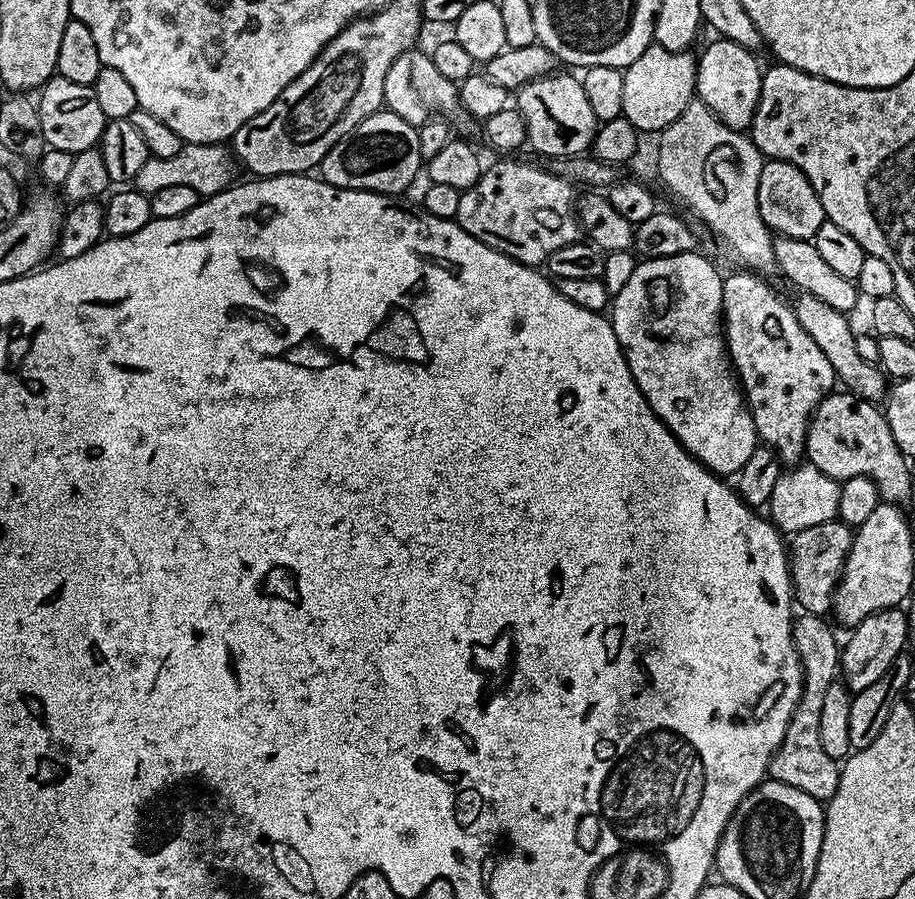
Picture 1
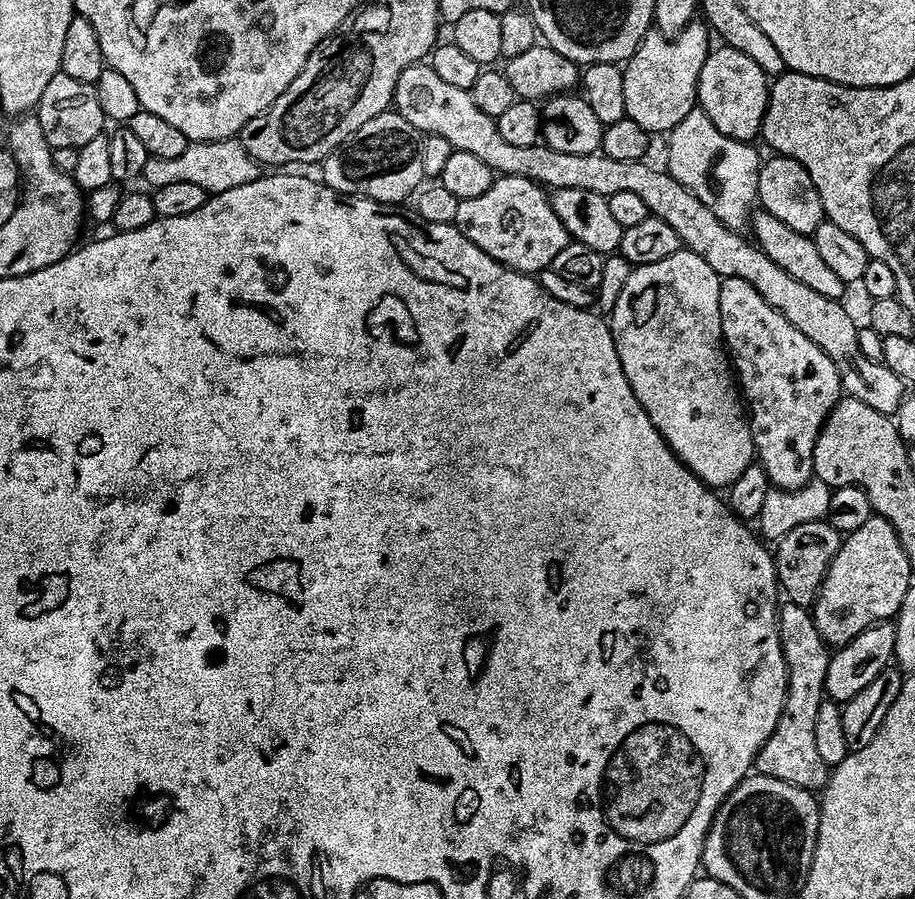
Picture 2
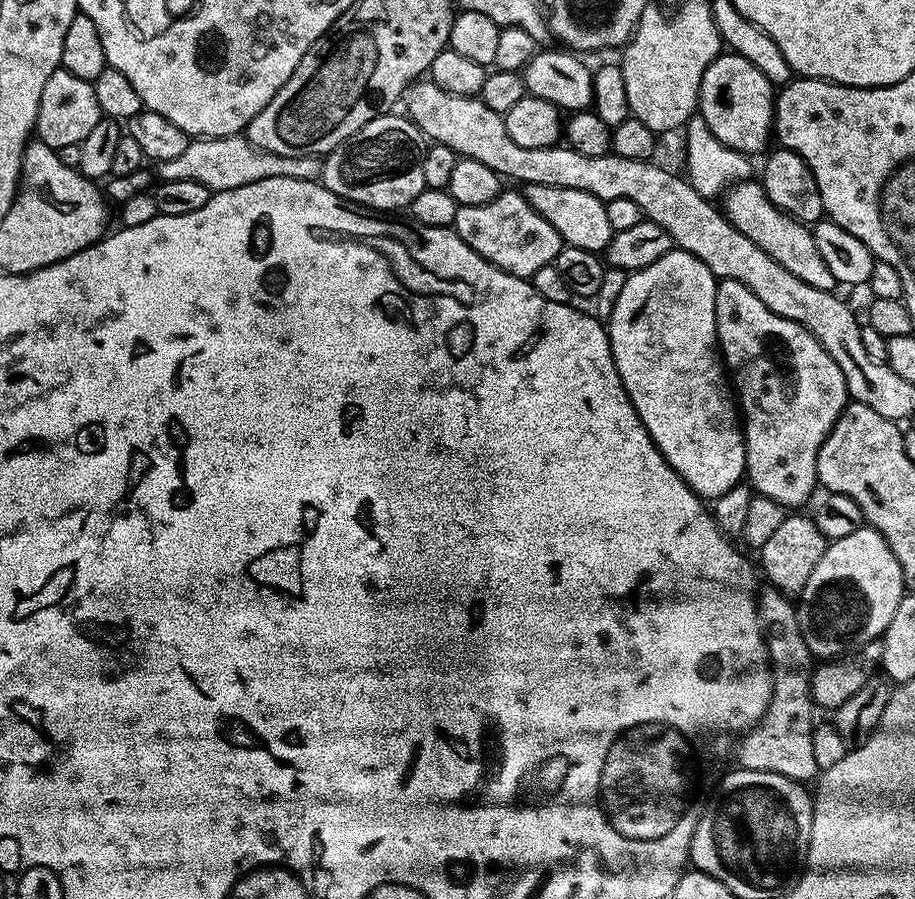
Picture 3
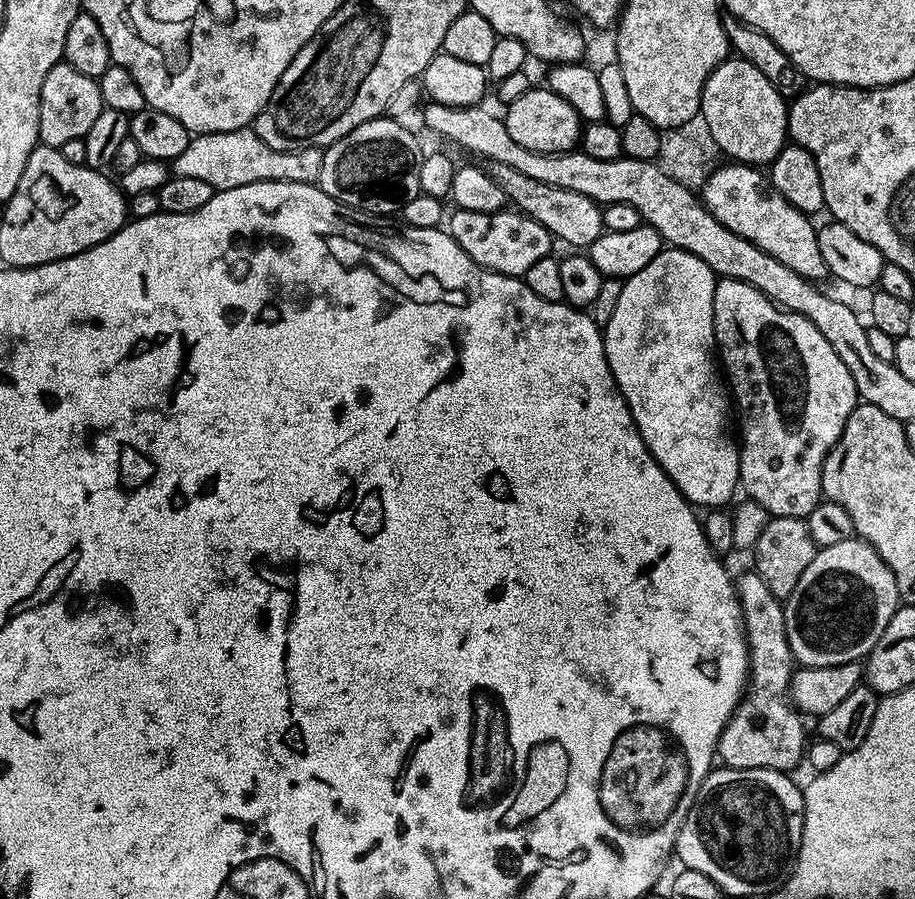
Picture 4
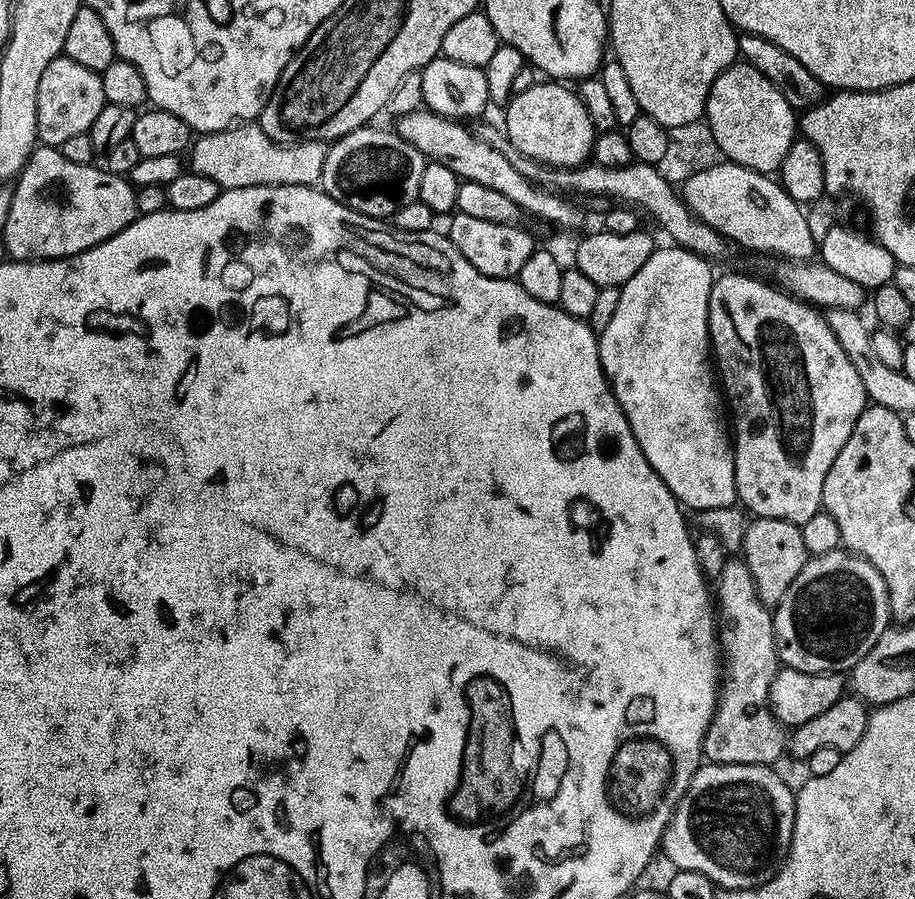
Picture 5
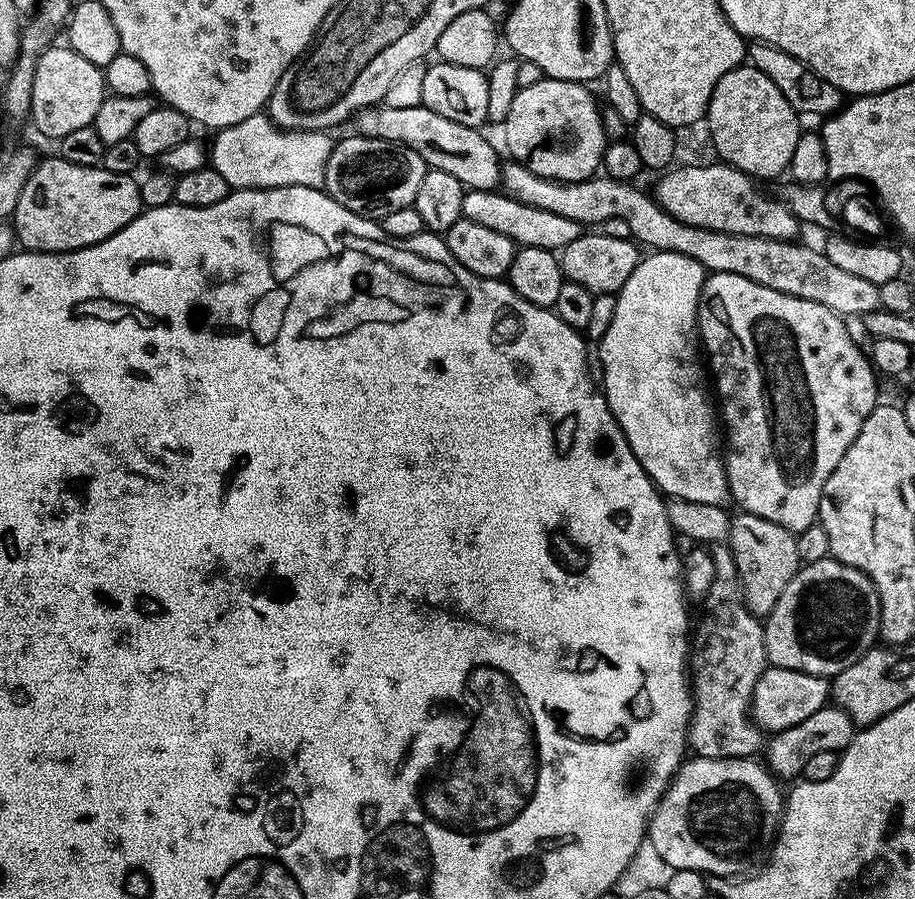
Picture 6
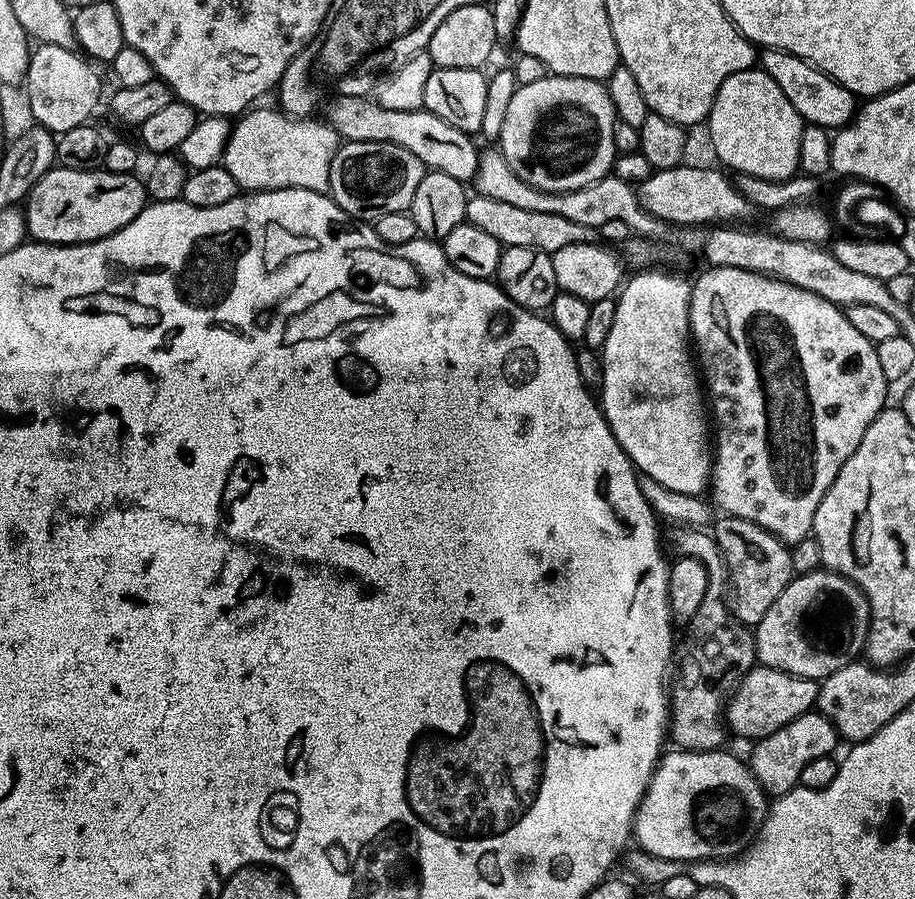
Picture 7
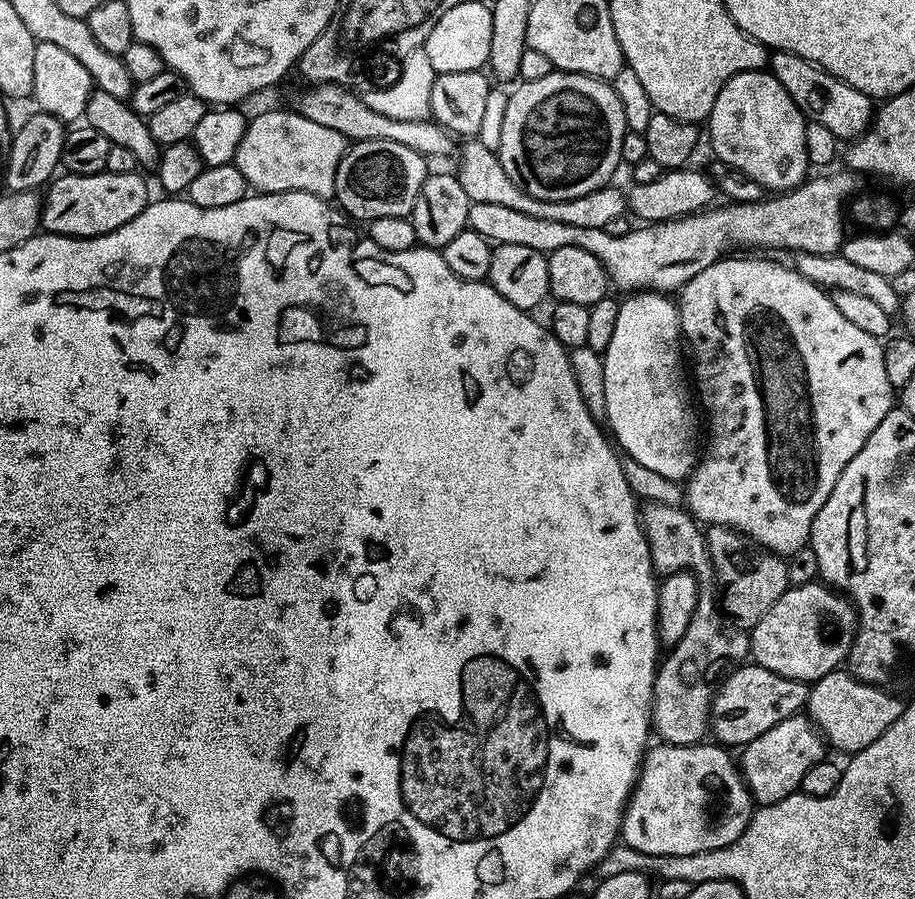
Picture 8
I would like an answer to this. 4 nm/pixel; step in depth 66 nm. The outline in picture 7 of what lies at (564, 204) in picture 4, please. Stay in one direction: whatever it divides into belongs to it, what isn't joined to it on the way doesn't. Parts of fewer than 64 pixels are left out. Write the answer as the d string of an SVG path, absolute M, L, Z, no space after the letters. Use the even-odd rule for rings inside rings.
M341 96L327 105L327 123L345 141L354 142L390 142L394 146L402 146L424 163L425 169L450 174L450 178L458 178L465 182L475 181L481 149L471 135L458 126L450 126L438 114L418 110L386 110L375 98L368 96Z

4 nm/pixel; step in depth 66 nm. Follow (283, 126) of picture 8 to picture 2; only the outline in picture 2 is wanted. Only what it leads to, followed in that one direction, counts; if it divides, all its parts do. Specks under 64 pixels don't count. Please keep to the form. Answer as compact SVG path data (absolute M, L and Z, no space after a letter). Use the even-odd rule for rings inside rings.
M239 139L201 140L189 142L186 150L178 154L178 158L154 158L149 156L142 180L155 190L162 186L170 186L170 182L194 182L194 186L202 186L209 194L234 190L234 186L246 186L246 182L254 182L262 175L262 166L251 154L240 145Z

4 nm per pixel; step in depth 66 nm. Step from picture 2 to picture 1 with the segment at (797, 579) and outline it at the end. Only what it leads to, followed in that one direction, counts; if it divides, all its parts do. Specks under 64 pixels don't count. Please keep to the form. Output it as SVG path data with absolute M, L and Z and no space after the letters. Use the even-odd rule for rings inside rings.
M837 518L818 526L806 526L790 540L790 567L794 600L809 616L827 617L833 611L836 588L844 563L852 550L854 532L843 520Z

